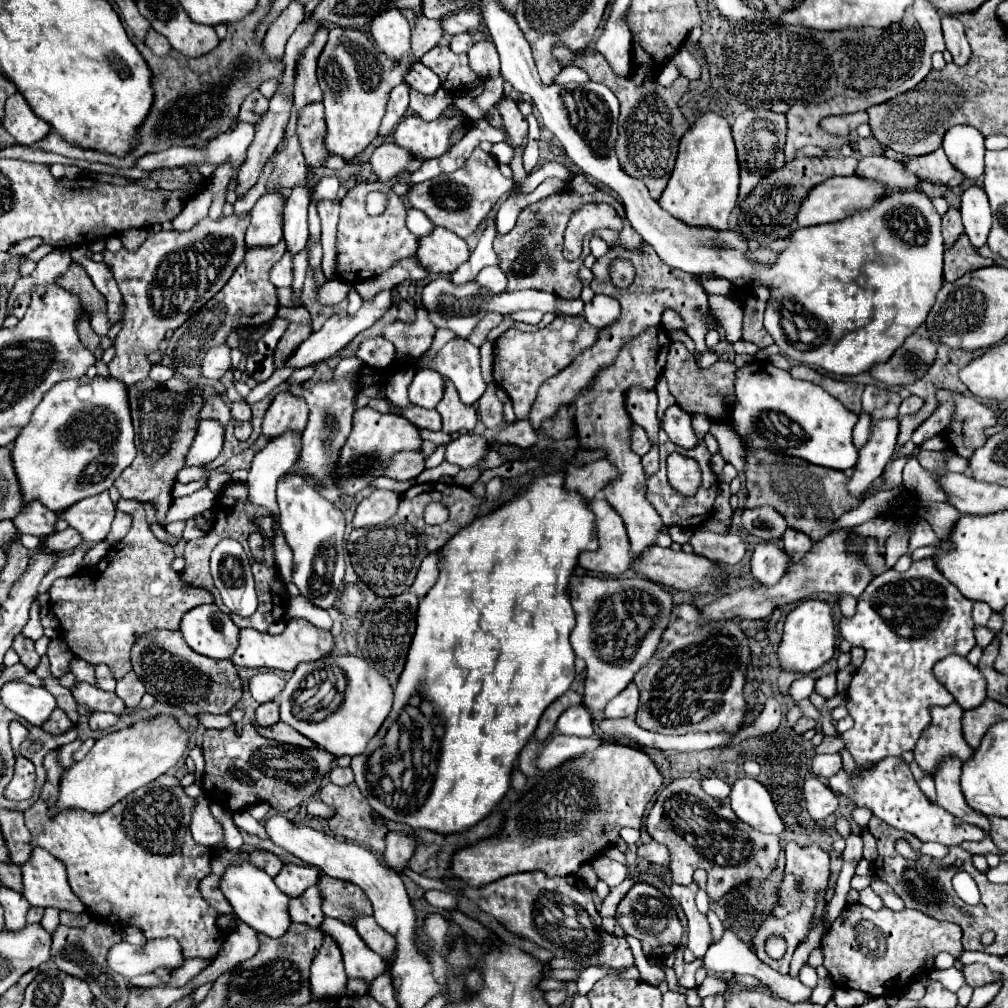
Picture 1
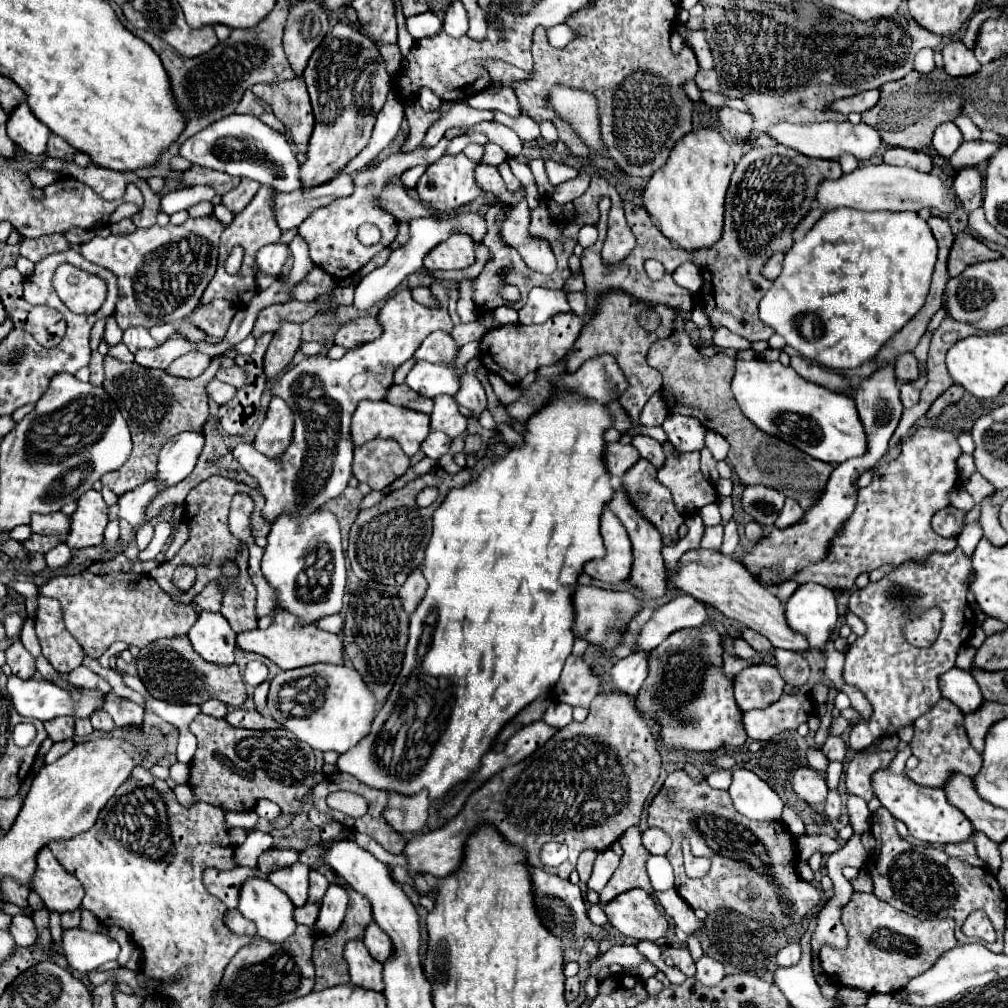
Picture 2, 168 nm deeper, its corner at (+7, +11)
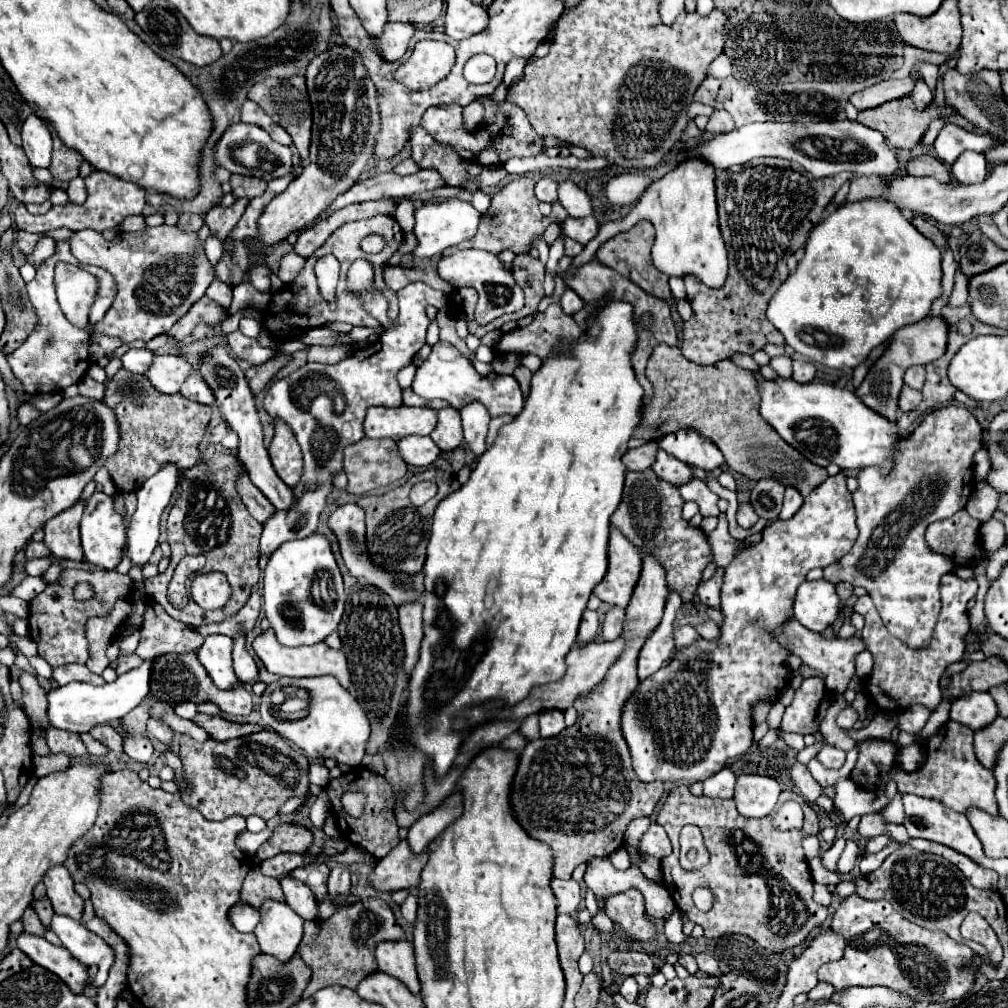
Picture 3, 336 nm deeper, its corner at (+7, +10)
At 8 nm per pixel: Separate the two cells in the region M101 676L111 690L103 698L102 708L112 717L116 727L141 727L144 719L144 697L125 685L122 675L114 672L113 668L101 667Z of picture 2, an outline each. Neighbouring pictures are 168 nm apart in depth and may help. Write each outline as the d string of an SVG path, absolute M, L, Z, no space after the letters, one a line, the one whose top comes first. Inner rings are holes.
M101 667L99 676L101 676L103 679L105 679L105 681L107 681L107 683L109 683L111 690L114 691L117 695L130 699L131 701L144 706L144 697L140 695L139 692L137 693L137 691L127 687L121 678L122 675L115 673L113 668L105 669Z
M114 691L106 693L102 708L112 717L116 727L141 727L144 723L144 706L123 698Z

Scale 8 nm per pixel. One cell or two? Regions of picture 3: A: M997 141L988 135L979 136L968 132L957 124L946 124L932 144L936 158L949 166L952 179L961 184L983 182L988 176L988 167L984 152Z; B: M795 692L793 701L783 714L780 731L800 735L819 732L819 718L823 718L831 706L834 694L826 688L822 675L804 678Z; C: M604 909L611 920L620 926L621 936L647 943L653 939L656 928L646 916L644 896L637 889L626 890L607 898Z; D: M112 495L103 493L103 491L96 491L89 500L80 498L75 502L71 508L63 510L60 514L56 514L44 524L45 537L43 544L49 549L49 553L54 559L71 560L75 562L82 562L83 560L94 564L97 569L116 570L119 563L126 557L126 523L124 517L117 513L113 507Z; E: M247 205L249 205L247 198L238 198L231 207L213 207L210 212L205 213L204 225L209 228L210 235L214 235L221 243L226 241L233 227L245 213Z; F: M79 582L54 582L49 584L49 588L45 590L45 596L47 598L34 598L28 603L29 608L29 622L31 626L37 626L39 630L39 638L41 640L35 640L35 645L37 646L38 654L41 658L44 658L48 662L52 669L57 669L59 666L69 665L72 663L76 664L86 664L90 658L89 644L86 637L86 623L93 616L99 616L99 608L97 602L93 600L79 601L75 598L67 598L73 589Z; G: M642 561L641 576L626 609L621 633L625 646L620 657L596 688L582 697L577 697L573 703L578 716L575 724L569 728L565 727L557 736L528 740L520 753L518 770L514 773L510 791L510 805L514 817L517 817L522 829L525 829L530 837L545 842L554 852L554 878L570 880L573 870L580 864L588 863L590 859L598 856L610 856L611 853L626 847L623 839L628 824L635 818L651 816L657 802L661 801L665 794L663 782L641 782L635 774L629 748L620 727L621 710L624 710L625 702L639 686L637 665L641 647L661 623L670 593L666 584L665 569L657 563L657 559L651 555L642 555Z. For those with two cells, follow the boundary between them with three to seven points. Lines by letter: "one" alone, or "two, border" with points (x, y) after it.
A: two, border (983, 153), (966, 150), (949, 166)
B: one
C: one
D: two, border (86, 500), (79, 522), (81, 553), (84, 559)
E: one
F: one
G: one

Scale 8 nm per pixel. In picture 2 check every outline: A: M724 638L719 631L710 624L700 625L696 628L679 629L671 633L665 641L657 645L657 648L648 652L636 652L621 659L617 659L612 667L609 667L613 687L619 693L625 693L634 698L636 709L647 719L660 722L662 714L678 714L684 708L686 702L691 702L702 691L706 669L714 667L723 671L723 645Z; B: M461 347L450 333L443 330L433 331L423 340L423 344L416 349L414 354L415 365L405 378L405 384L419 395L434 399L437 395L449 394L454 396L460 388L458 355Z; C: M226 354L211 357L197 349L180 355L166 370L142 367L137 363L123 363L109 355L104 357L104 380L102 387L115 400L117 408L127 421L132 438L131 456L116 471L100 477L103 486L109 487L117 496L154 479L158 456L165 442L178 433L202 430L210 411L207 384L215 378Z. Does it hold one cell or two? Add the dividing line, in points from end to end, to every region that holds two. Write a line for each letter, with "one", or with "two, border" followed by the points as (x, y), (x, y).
A: two, border (648, 652), (647, 674), (634, 698)
B: two, border (416, 362), (422, 359), (441, 363), (456, 369)
C: two, border (212, 358), (200, 375), (192, 378), (171, 375), (165, 371)

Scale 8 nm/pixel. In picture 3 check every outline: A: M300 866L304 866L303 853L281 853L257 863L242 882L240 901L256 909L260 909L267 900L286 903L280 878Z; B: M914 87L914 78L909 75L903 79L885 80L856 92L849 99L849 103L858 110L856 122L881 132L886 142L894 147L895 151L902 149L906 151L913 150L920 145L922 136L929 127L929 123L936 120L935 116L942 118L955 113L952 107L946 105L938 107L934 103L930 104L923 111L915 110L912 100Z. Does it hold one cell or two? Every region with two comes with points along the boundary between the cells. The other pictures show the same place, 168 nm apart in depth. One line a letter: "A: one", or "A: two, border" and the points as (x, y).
A: two, border (255, 865), (266, 875), (279, 879)
B: two, border (911, 95), (885, 101), (875, 107), (858, 111)

